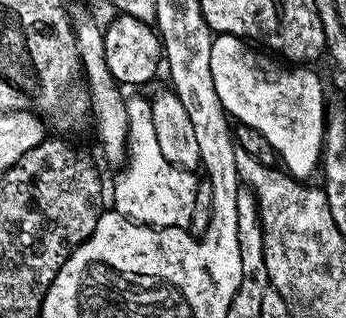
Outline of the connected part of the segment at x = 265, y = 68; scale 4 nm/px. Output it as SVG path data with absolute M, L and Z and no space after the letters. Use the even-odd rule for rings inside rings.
M213 35L210 46L210 75L214 78L214 90L218 90L218 98L222 102L224 111L233 121L258 130L258 134L262 134L262 138L270 142L279 163L283 165L289 176L307 181L308 175L315 168L317 171L324 151L326 99L324 100L324 86L320 82L320 76L312 69L315 67L289 66L267 51L255 52L251 47L255 48L247 39L238 36Z

